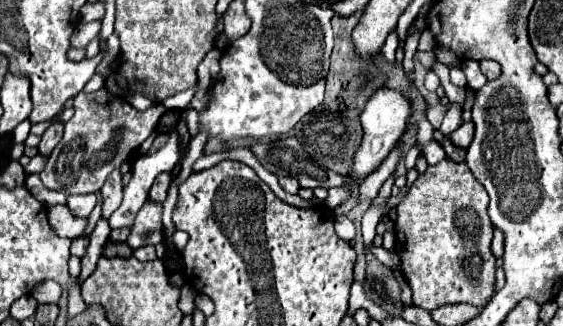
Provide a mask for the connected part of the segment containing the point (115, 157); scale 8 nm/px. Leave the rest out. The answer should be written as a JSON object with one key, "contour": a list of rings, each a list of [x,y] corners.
{"contour":[[[97,90],[93,94],[79,92],[75,96],[75,114],[65,124],[65,134],[57,148],[51,152],[41,176],[41,182],[49,190],[73,194],[91,194],[101,190],[107,174],[121,166],[155,130],[159,118],[167,112],[163,104],[153,104],[149,110],[141,112],[127,102],[121,102],[107,90]]]}

